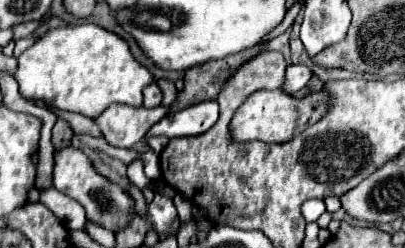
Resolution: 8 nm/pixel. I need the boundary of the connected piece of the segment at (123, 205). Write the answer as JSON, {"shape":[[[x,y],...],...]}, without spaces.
{"shape":[[[64,147],[64,149],[58,149],[54,153],[52,181],[54,181],[54,187],[58,191],[76,199],[86,209],[86,217],[90,221],[100,223],[110,231],[116,231],[118,229],[118,219],[126,219],[126,211],[132,211],[132,197],[126,195],[126,191],[120,185],[116,185],[116,183],[104,179],[102,175],[98,175],[96,169],[92,167],[90,159],[80,149]]]}

